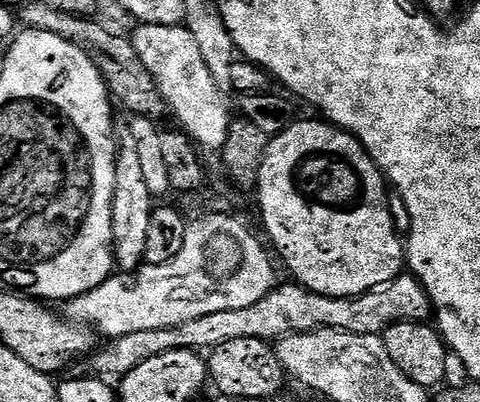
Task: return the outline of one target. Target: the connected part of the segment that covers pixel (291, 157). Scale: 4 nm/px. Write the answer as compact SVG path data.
M319 118L302 119L269 138L258 184L263 234L272 238L275 254L278 259L280 254L281 261L288 266L292 274L289 276L307 291L330 297L354 297L374 289L374 285L394 281L405 270L406 247L401 236L396 236L396 223L388 204L390 187L384 174L349 131Z

